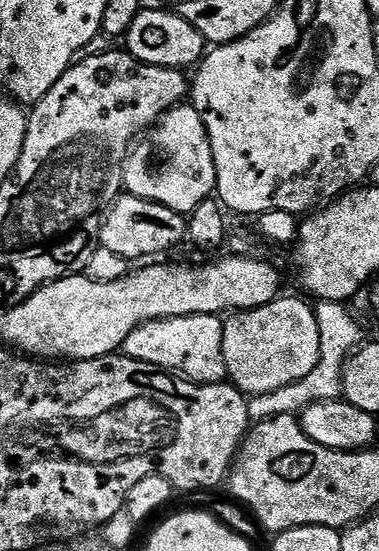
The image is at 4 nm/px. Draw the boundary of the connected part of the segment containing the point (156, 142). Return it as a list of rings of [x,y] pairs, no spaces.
[[[182,102],[166,112],[148,132],[132,145],[125,158],[124,191],[131,196],[188,214],[199,202],[210,199],[217,187],[215,158],[207,138],[207,126],[192,103]]]

